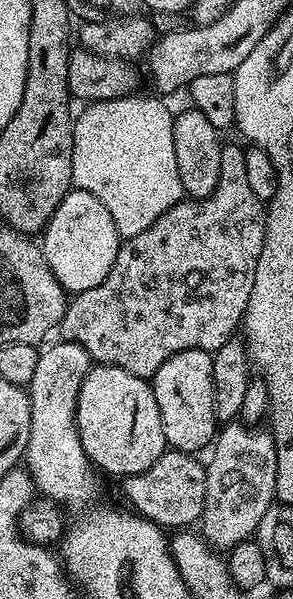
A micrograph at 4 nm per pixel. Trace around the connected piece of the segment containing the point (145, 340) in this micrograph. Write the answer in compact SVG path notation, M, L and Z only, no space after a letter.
M223 145L220 180L207 198L183 200L160 216L144 232L125 239L116 252L112 272L96 288L82 288L69 299L60 323L61 337L83 346L95 363L119 366L132 376L153 379L155 372L176 352L216 351L235 337L246 316L246 305L256 280L256 264L264 248L264 204L248 184L243 147Z

